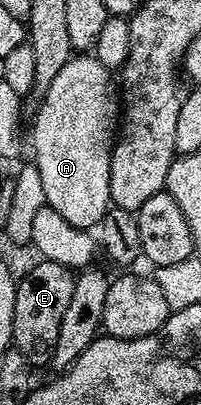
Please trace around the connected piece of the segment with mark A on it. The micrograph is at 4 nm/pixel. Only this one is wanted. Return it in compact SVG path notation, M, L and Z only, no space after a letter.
M78 53L68 65L56 73L52 85L41 96L38 112L34 115L34 157L44 187L45 206L56 209L64 221L73 227L94 229L110 210L110 152L114 150L116 132L120 126L120 91L115 76L90 53Z

